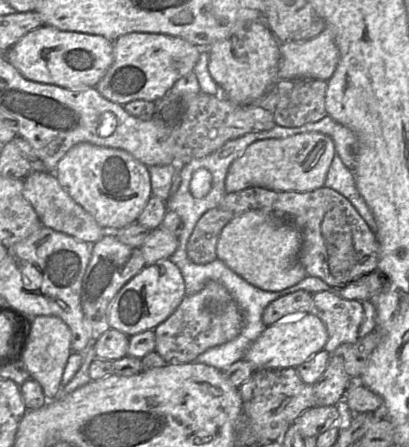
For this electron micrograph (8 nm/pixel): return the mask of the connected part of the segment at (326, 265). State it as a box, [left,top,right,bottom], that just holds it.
[187,187,379,290]

